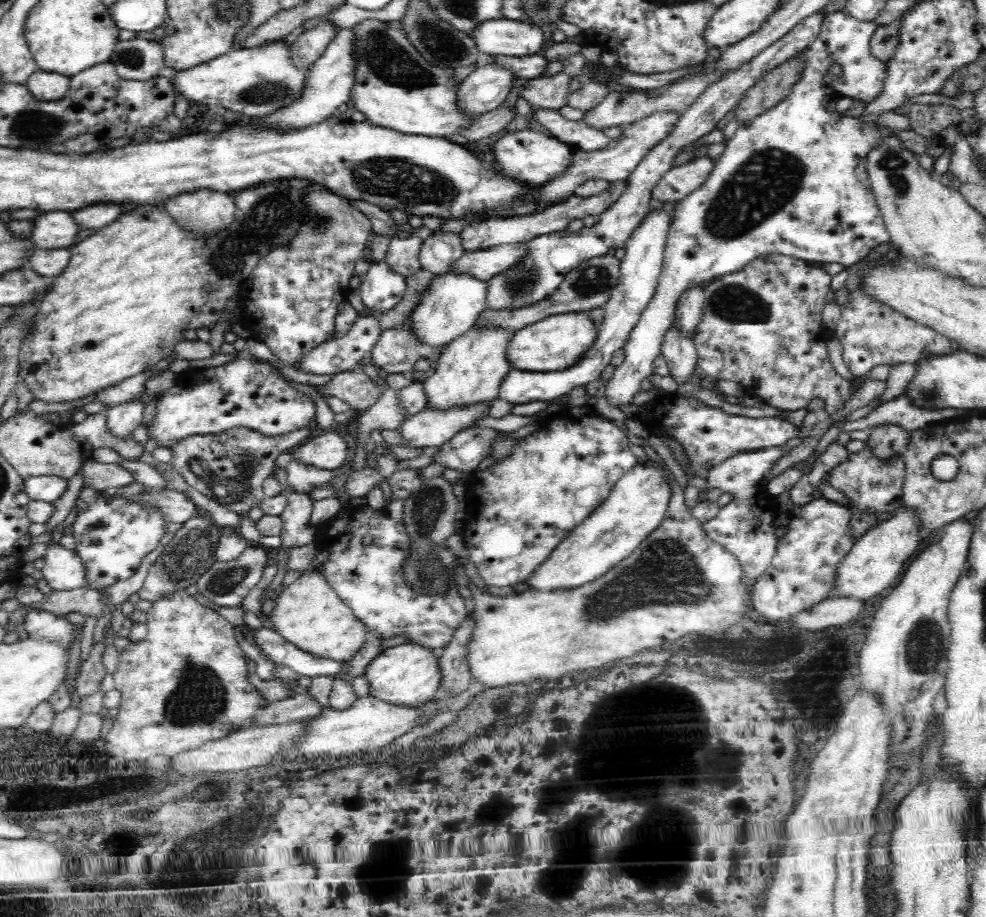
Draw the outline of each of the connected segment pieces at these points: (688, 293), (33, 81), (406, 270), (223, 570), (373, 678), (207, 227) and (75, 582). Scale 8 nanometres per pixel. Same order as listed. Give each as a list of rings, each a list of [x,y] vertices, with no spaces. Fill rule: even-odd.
[[[705,284],[689,285],[688,289],[680,296],[676,304],[675,326],[680,333],[688,333],[694,336],[696,326],[702,318]]]
[[[38,69],[24,84],[34,99],[57,101],[66,93],[69,82],[70,80],[64,76],[48,74]]]
[[[416,235],[407,238],[393,237],[383,260],[394,273],[408,278],[421,270],[419,252],[422,243],[423,240]]]
[[[248,546],[245,552],[236,560],[230,562],[215,561],[211,567],[194,582],[198,593],[202,594],[212,604],[218,604],[226,608],[236,608],[242,605],[244,597],[258,582],[265,569],[267,549],[261,546]]]
[[[404,643],[378,652],[364,668],[363,676],[368,683],[368,696],[396,707],[421,707],[440,687],[439,660],[434,651],[420,644]]]
[[[210,189],[180,193],[165,200],[164,204],[166,212],[176,220],[176,224],[179,224],[180,228],[184,228],[184,231],[194,233],[194,235],[202,235],[204,240],[227,229],[232,224],[235,212],[233,194],[210,191]]]
[[[54,537],[46,542],[46,546],[46,561],[41,572],[51,590],[68,591],[86,587],[84,564],[76,550],[64,550]]]

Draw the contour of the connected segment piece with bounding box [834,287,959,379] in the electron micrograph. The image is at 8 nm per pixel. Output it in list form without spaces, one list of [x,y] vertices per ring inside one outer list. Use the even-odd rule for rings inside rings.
[[[860,287],[848,295],[848,300],[841,306],[842,316],[835,328],[834,337],[840,341],[843,350],[843,362],[853,379],[865,376],[874,366],[889,366],[897,364],[916,364],[918,359],[927,359],[928,356],[947,355],[959,347],[935,332],[931,328],[908,319],[907,316],[895,312],[863,294]]]

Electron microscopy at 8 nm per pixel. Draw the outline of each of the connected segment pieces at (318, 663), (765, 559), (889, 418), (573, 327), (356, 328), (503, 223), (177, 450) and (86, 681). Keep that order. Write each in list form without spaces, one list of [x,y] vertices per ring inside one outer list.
[[[268,627],[251,630],[250,634],[259,651],[276,665],[284,665],[300,676],[336,676],[344,672],[345,662],[316,657],[304,652]]]
[[[781,446],[752,452],[742,451],[728,457],[722,464],[713,466],[707,476],[709,488],[718,488],[722,493],[731,494],[733,498],[720,507],[712,520],[702,523],[704,535],[736,557],[744,571],[744,581],[752,587],[766,572],[768,564],[777,552],[777,542],[780,540],[775,533],[778,526],[774,523],[778,510],[773,505],[774,498],[765,492],[766,483],[763,478],[782,454],[784,455]]]
[[[897,396],[895,399],[878,406],[868,416],[861,420],[847,422],[843,429],[846,432],[852,430],[864,430],[869,426],[892,422],[907,430],[920,430],[931,423],[945,422],[953,417],[961,419],[965,417],[963,409],[944,408],[943,410],[928,411],[908,404],[907,396]]]
[[[562,313],[548,316],[520,328],[509,343],[507,358],[510,368],[528,372],[560,372],[576,364],[596,340],[598,325],[580,313]]]
[[[357,316],[352,330],[336,342],[324,342],[303,356],[299,370],[306,374],[336,374],[352,371],[356,362],[368,355],[380,338],[382,327],[373,316]]]
[[[613,182],[610,186],[599,195],[590,195],[581,197],[576,194],[563,199],[560,204],[550,205],[544,208],[542,212],[532,212],[528,215],[510,216],[510,218],[494,218],[488,219],[481,223],[474,223],[466,225],[464,230],[461,230],[460,245],[464,249],[464,253],[486,250],[487,248],[496,245],[516,244],[522,242],[522,240],[530,240],[534,236],[540,236],[542,234],[550,234],[552,232],[558,232],[565,230],[573,220],[578,218],[584,218],[586,215],[593,214],[598,215],[600,212],[604,212],[610,204],[614,204],[620,194],[624,192],[626,188],[626,182]]]
[[[306,426],[288,434],[266,436],[251,428],[233,427],[220,434],[195,434],[171,446],[170,464],[190,487],[214,503],[242,515],[258,506],[264,498],[263,482],[272,475],[276,458],[310,440],[312,431]]]
[[[103,641],[93,646],[89,658],[82,663],[79,677],[75,680],[75,701],[101,690],[101,682],[105,676],[101,661],[102,652],[104,652]]]

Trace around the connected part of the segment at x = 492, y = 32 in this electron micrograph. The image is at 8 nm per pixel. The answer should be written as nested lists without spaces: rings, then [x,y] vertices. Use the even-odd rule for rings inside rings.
[[[504,18],[484,20],[468,33],[481,56],[530,56],[540,52],[546,38],[534,25]]]

